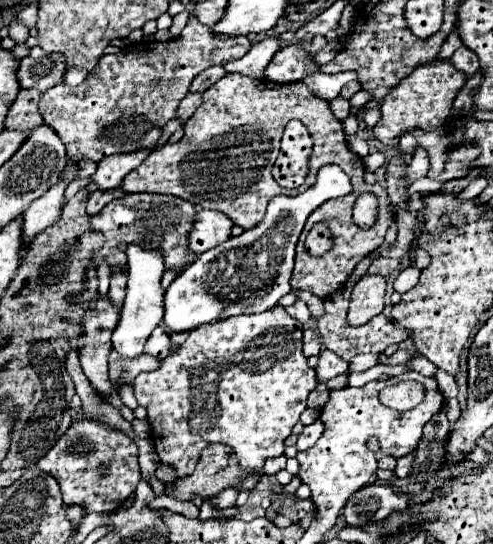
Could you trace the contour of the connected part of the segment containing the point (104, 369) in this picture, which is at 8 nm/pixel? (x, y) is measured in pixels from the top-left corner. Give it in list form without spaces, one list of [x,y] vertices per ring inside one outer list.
[[[97,297],[97,305],[93,309],[89,309],[83,319],[81,319],[81,337],[79,337],[79,345],[77,345],[77,351],[79,351],[79,359],[81,359],[81,367],[83,367],[83,373],[85,377],[89,379],[91,387],[97,391],[97,395],[101,395],[103,399],[107,399],[111,395],[111,391],[115,389],[113,383],[109,381],[109,365],[107,365],[107,359],[109,359],[109,353],[111,353],[111,333],[115,331],[117,323],[119,323],[119,307],[115,307],[109,297]]]

